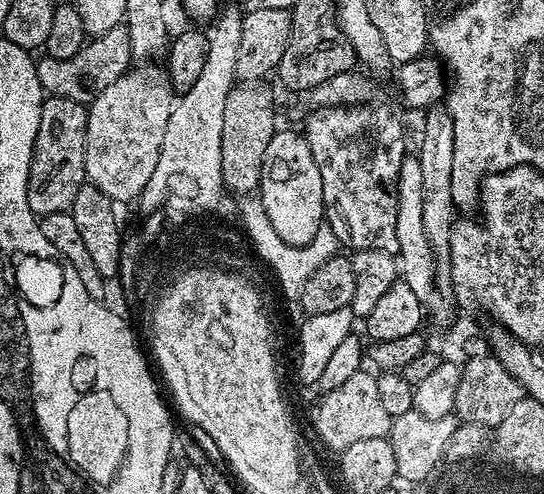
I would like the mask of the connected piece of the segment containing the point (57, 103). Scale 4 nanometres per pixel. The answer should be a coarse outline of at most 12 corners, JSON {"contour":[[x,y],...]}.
{"contour":[[47,96],[27,175],[36,217],[87,180],[87,108]]}

